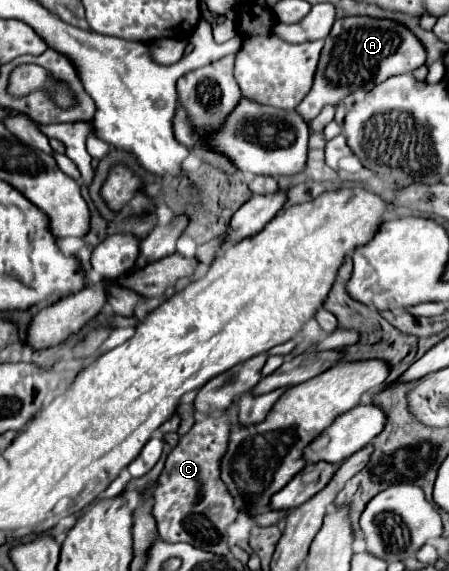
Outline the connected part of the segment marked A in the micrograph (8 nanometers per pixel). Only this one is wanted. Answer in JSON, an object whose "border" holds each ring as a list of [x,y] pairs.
{"border":[[[364,16],[340,18],[334,22],[330,34],[326,36],[312,88],[296,106],[296,112],[302,116],[302,120],[310,122],[322,112],[324,106],[338,106],[346,96],[360,88],[370,92],[370,88],[378,86],[390,76],[408,74],[420,68],[424,60],[426,50],[408,28],[392,20],[374,20]]]}

